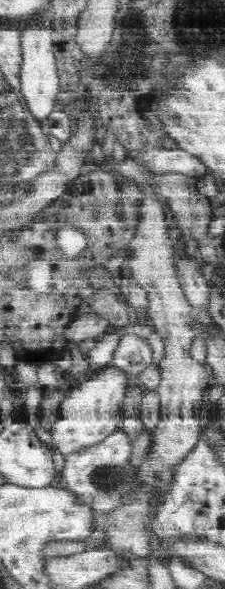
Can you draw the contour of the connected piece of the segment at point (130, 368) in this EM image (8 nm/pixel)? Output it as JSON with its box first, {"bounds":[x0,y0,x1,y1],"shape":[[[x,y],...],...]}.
{"bounds":[111,331,153,378],"shape":[[[133,331],[118,333],[118,345],[114,352],[111,366],[135,378],[143,372],[149,363],[153,362],[151,341]]]}

